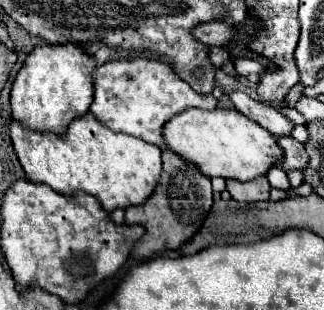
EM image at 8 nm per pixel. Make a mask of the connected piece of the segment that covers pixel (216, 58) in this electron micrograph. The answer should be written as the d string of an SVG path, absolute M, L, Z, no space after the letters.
M208 46L209 49L209 58L211 62L218 68L222 67L222 65L226 62L233 61L231 55L220 47Z

